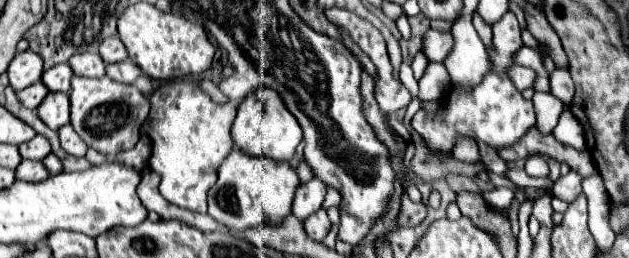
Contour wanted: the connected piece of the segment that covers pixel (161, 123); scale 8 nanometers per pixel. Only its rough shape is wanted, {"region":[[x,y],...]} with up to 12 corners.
{"region":[[192,81],[152,95],[166,201],[208,213],[238,105]]}

